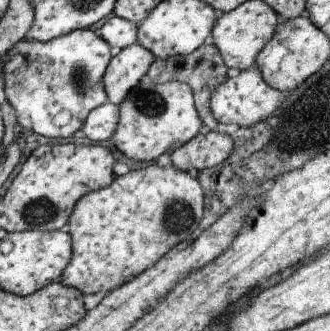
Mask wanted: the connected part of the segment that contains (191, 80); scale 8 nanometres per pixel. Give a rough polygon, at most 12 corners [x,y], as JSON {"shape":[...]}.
{"shape":[[210,41],[187,56],[156,58],[157,84],[187,83],[203,123],[222,131],[211,102],[232,73]]}

